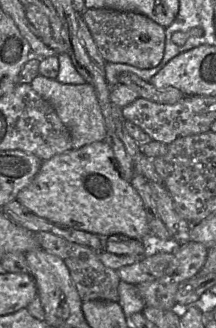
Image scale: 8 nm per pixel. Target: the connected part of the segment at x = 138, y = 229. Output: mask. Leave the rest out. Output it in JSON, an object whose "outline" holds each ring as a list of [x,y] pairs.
{"outline":[[[104,141],[42,161],[38,173],[16,200],[39,217],[97,236],[125,235],[141,241],[150,235],[142,199],[121,175],[113,150]]]}

